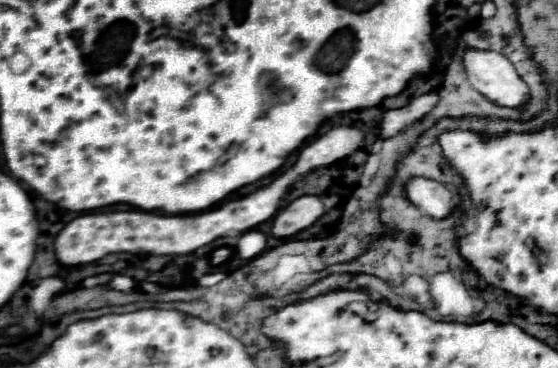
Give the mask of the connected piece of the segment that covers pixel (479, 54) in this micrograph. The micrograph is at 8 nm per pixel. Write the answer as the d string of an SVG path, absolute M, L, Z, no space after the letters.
M470 49L464 55L464 67L472 87L492 103L512 109L524 109L528 105L528 85L516 73L508 57L496 51Z

